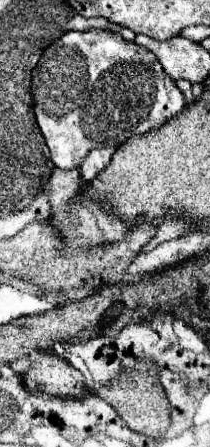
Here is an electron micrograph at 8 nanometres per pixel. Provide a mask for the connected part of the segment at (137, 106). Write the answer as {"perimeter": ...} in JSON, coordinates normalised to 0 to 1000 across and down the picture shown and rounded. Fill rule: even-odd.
{"perimeter":[[[476,67],[314,72],[248,94],[210,112],[181,148],[152,157],[152,219],[171,273],[238,331],[238,358],[257,371],[305,380],[371,376],[390,353],[448,331],[571,327],[638,300],[686,300],[771,282],[886,237],[876,210],[819,174],[771,166],[771,148],[752,148],[752,130],[733,130],[733,121],[714,121],[686,103],[600,94],[543,72]]]}

